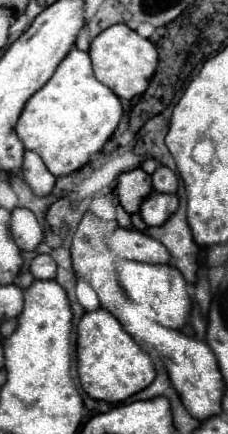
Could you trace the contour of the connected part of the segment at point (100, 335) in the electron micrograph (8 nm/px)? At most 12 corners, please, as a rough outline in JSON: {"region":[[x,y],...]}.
{"region":[[106,309],[78,323],[82,389],[120,403],[154,381],[146,351]]}

